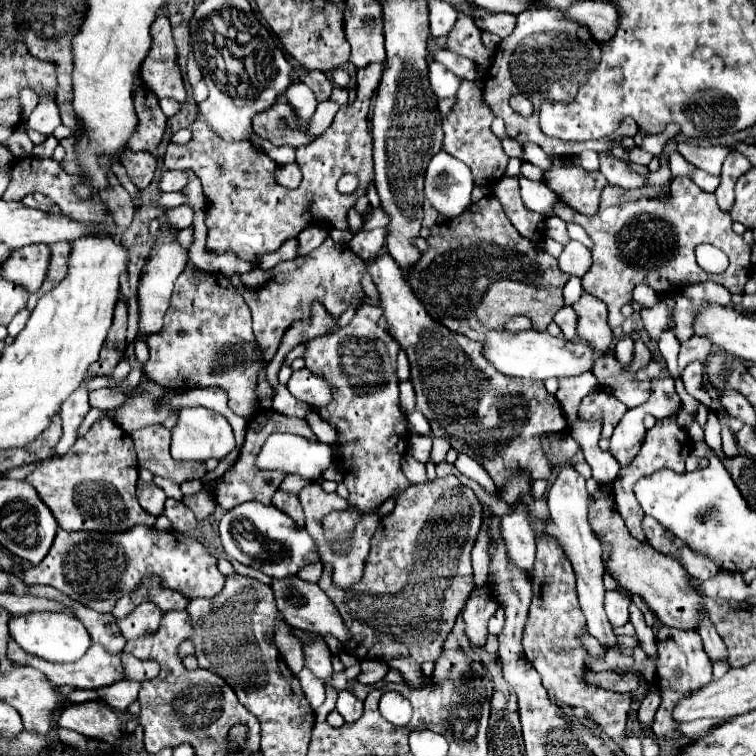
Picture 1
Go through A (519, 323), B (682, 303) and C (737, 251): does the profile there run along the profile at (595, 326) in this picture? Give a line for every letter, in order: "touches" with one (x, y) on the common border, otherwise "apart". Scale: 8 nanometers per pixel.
A: apart
B: apart
C: touches (604, 304)

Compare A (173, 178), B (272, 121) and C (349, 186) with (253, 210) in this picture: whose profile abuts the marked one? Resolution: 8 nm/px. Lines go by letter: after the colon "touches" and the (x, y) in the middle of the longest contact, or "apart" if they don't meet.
A: touches (174, 169)
B: touches (304, 145)
C: touches (355, 190)

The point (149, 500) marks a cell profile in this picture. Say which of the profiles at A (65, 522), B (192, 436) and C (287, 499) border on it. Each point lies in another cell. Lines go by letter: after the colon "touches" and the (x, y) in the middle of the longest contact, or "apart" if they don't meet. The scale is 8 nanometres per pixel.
A: touches (140, 504)
B: apart
C: apart

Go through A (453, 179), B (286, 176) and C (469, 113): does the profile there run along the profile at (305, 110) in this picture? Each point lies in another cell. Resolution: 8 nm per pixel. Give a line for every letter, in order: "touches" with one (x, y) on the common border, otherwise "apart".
A: apart
B: apart
C: apart

